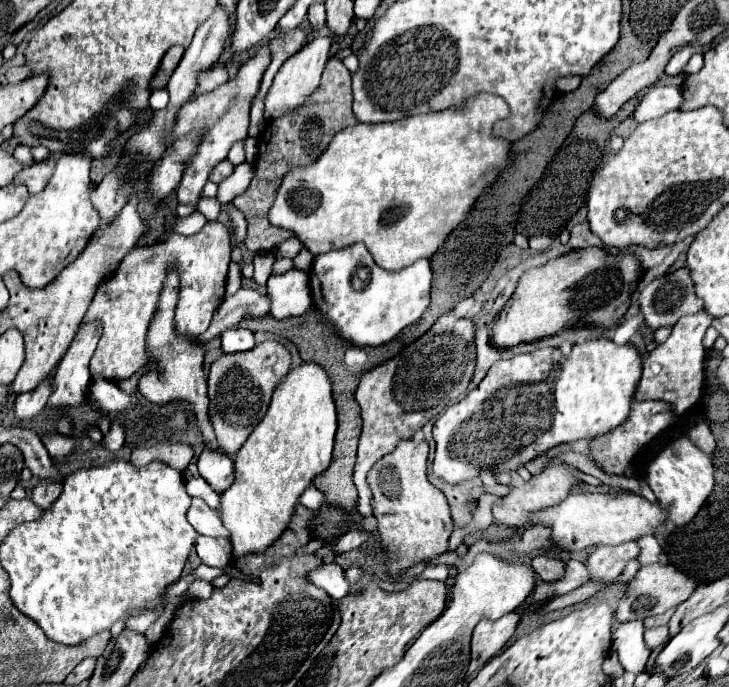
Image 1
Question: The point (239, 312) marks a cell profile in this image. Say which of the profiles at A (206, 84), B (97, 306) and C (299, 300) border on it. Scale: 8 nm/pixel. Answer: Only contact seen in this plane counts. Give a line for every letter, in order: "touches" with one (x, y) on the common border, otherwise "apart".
A: apart
B: touches (211, 318)
C: touches (268, 304)

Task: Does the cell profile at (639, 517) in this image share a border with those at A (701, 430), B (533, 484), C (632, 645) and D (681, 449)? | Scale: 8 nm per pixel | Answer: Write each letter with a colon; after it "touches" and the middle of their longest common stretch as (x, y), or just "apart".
A: apart
B: touches (548, 506)
C: apart
D: touches (663, 509)

